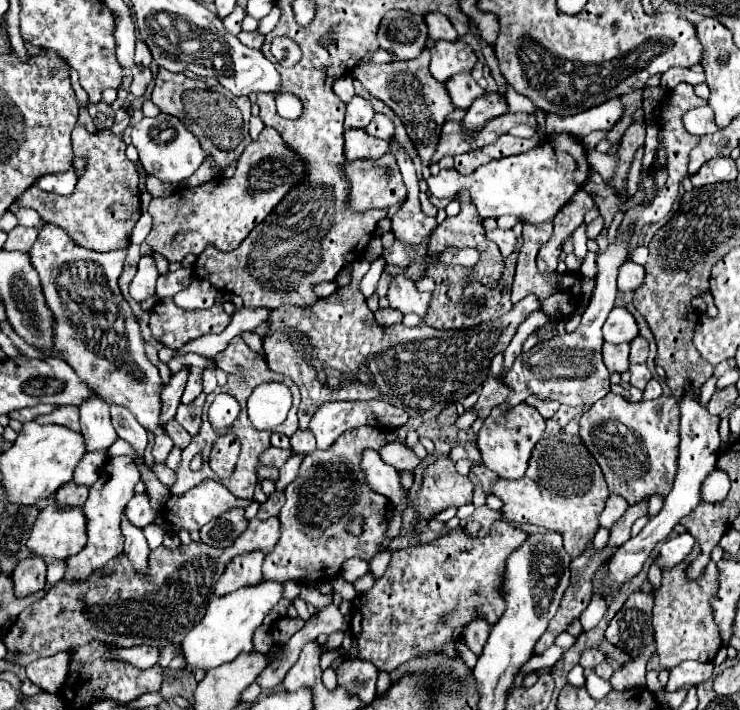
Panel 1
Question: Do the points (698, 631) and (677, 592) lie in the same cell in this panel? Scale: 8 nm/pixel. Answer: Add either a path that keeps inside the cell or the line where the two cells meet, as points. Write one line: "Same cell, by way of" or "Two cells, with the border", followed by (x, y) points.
Same cell, by way of (689, 613)

